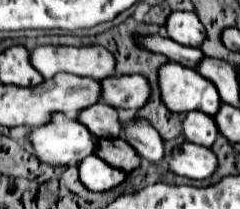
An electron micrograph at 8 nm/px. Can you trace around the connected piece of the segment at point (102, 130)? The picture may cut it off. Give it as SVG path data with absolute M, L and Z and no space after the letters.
M97 103L79 113L79 121L99 139L119 139L123 123L117 115L117 109L107 103Z

